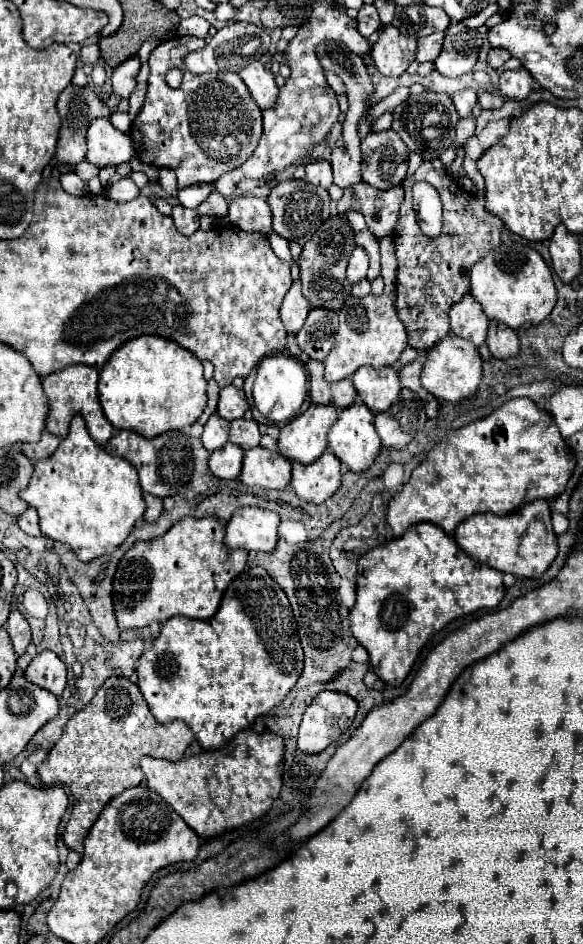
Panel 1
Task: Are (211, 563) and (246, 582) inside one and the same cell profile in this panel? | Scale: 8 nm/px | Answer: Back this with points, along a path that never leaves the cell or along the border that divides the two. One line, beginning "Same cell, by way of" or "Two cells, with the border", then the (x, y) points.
Two cells, with the border (162, 624), (166, 623), (171, 617), (176, 616), (198, 620), (211, 619), (219, 610), (223, 595), (229, 588), (229, 585), (247, 567)

